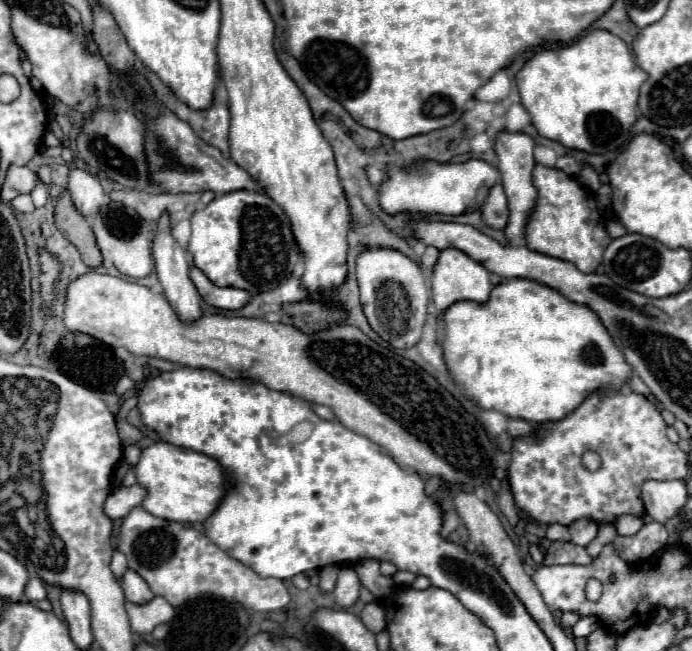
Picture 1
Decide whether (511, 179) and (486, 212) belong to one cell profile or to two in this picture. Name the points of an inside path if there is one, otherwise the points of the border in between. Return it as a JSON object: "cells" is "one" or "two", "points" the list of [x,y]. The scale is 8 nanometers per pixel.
{"cells":"two","points":[[500,183],[503,185],[504,189]]}

